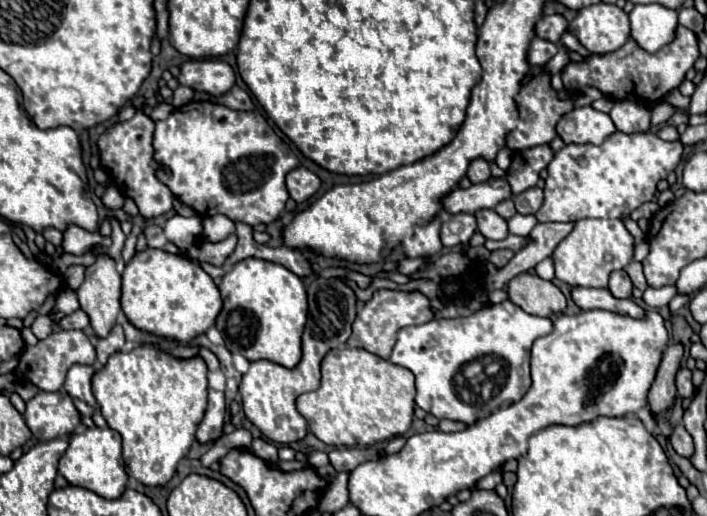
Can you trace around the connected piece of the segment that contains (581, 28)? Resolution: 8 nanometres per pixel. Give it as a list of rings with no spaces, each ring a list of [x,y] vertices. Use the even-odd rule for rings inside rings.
[[[600,2],[582,8],[570,22],[568,32],[592,54],[610,54],[626,44],[630,36],[630,22],[622,8]]]

